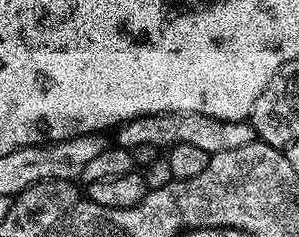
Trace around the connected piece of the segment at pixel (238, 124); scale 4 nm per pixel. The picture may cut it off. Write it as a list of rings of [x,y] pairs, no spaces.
[[[164,113],[163,115],[145,115],[143,119],[129,119],[117,128],[117,146],[127,149],[134,147],[163,147],[169,149],[176,145],[197,145],[204,153],[215,155],[225,153],[227,149],[241,149],[255,142],[254,128],[245,119],[240,121],[222,121],[208,117],[204,113]]]

